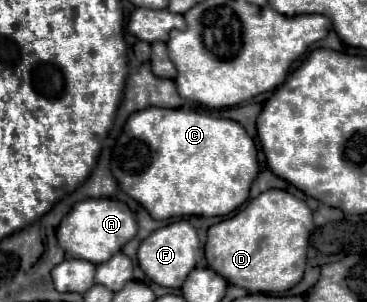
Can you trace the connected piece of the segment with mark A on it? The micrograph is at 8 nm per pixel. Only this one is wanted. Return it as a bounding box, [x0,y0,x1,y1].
[57,198,137,264]

